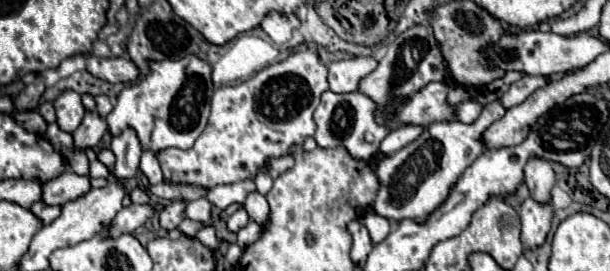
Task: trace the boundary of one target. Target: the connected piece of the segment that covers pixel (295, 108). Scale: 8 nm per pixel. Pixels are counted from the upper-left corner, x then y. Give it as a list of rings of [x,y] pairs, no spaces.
[[[303,49],[291,53],[285,61],[269,65],[255,73],[251,79],[237,85],[227,85],[215,89],[211,99],[211,115],[205,131],[199,135],[195,145],[187,151],[181,149],[163,149],[157,151],[157,159],[163,169],[163,177],[169,183],[191,183],[201,185],[205,189],[237,183],[243,179],[253,179],[255,173],[265,167],[267,159],[281,157],[289,153],[291,145],[301,145],[307,137],[315,133],[313,111],[319,105],[321,93],[327,87],[327,65],[321,63],[319,53],[315,49]]]

